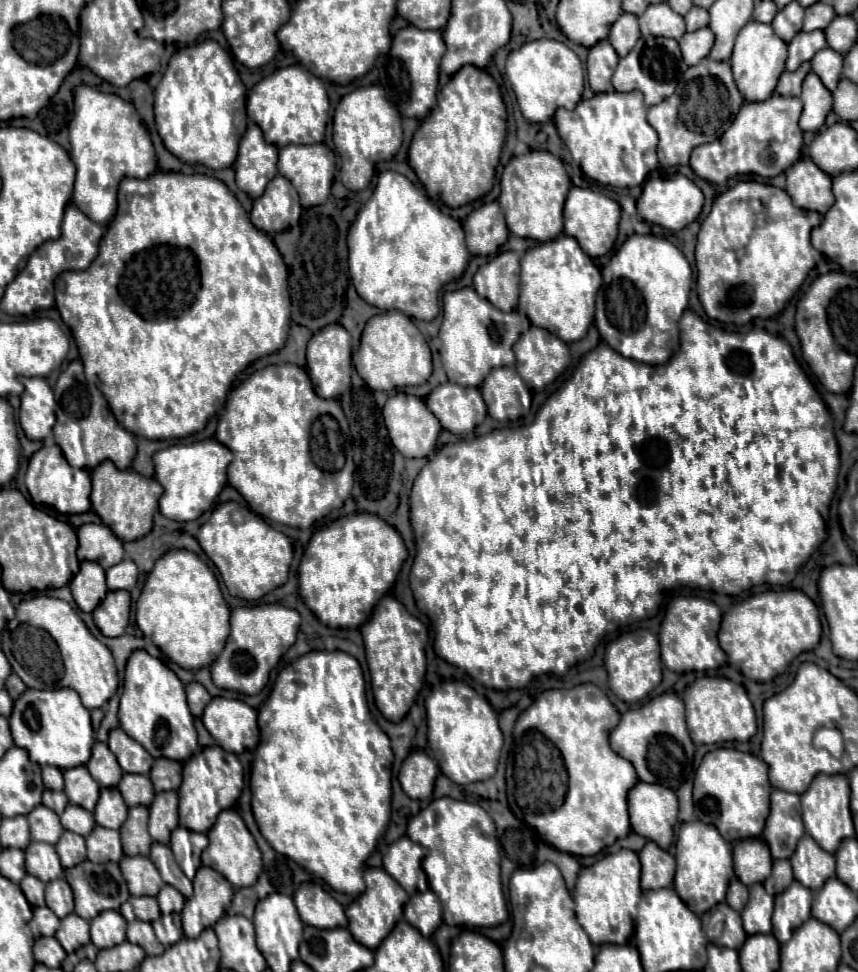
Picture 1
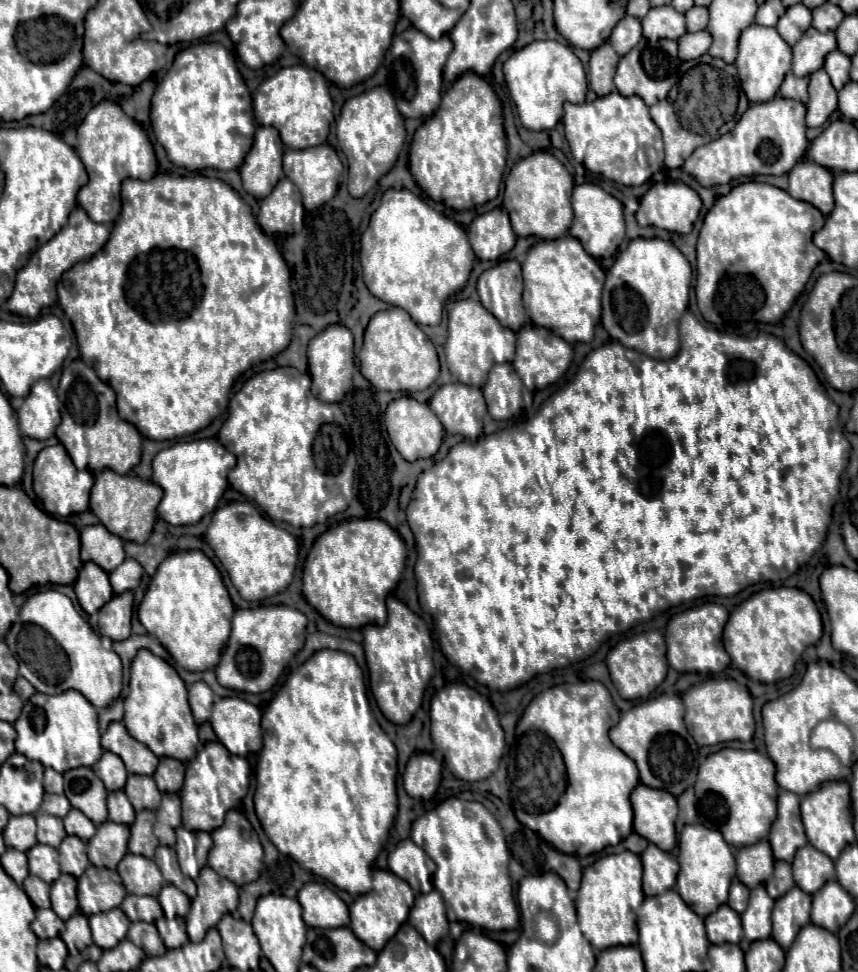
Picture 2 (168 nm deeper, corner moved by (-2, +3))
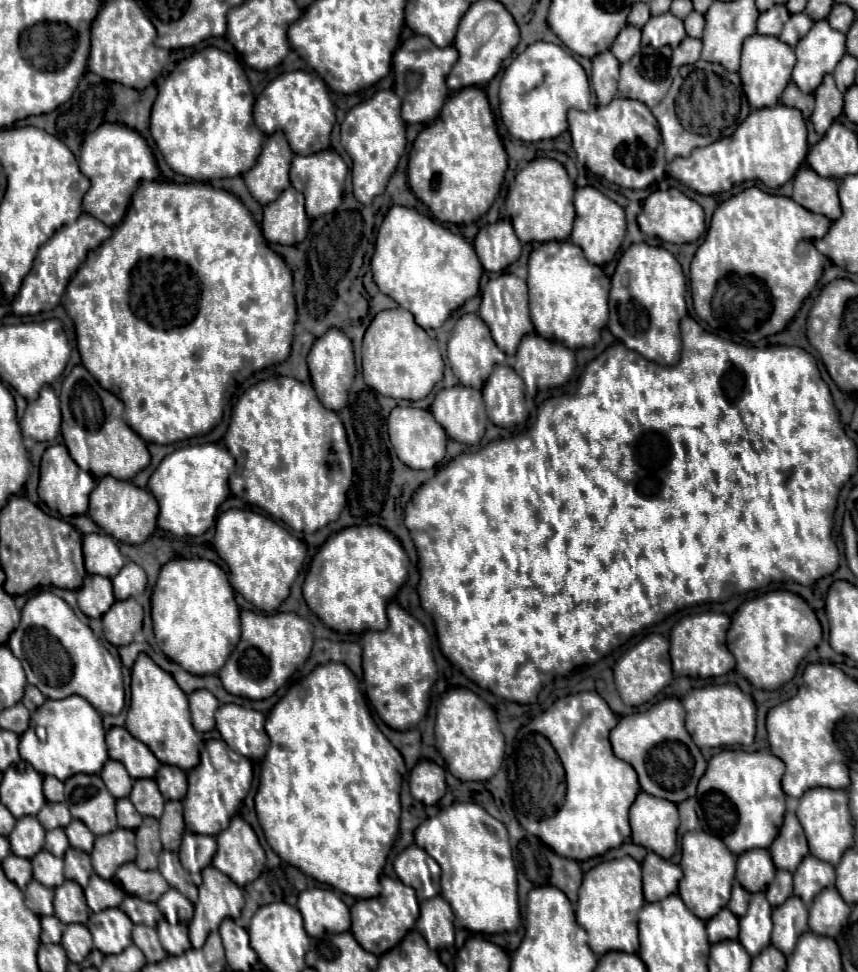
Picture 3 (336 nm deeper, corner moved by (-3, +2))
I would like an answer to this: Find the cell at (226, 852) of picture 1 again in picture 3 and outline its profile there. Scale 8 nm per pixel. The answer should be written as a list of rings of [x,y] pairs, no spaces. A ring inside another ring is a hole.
[[[235,816],[225,832],[215,836],[219,848],[213,858],[213,866],[225,872],[237,886],[245,886],[263,872],[265,852],[253,832],[253,828],[239,816]]]

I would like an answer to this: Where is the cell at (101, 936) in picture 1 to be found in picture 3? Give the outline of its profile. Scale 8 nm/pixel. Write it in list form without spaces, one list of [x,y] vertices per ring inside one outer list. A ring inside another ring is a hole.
[[[107,908],[89,916],[87,928],[93,936],[93,944],[103,954],[123,952],[131,944],[133,922],[119,908]]]

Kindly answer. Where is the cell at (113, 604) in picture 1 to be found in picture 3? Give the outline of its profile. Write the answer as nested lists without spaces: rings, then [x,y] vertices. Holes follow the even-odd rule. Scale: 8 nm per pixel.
[[[135,598],[117,600],[103,616],[103,632],[113,646],[125,646],[133,642],[133,636],[143,626],[143,608]]]

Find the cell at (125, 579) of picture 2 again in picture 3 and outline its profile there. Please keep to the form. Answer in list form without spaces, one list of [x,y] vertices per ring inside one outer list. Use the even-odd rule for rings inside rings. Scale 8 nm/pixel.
[[[127,562],[125,568],[121,568],[121,572],[111,582],[113,582],[115,598],[127,600],[131,596],[143,594],[145,584],[147,584],[147,576],[135,562]]]

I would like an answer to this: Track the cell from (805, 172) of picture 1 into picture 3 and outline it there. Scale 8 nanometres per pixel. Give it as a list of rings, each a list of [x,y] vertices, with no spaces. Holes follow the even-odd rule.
[[[803,166],[795,176],[793,200],[815,214],[827,216],[829,220],[837,220],[841,216],[837,182],[833,178],[817,176],[809,166]]]

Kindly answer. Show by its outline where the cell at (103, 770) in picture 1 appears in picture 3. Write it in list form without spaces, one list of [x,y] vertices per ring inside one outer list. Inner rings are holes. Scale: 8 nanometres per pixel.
[[[109,760],[103,770],[99,772],[101,780],[105,780],[105,786],[115,798],[127,798],[133,788],[133,778],[129,772],[125,772],[125,766],[117,760]]]

